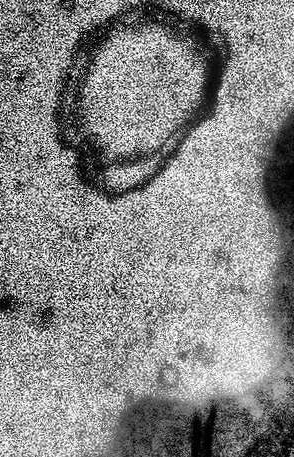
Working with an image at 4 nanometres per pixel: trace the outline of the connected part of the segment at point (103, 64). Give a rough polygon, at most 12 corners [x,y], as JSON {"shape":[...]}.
{"shape":[[122,24],[90,52],[78,120],[106,160],[162,152],[206,100],[182,32]]}

